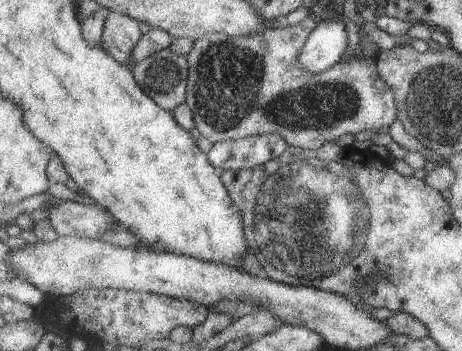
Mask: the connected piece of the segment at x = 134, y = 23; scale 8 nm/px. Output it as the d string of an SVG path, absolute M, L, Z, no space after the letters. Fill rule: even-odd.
M110 11L107 15L102 45L121 64L130 64L133 49L144 35L139 21L119 11Z

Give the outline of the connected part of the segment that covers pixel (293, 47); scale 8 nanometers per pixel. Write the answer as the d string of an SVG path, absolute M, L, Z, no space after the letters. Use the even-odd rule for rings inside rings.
M311 14L304 18L301 22L294 25L287 25L284 28L270 28L263 32L258 32L247 36L233 36L227 33L209 33L195 41L192 51L186 55L190 64L190 75L187 82L187 94L185 94L185 102L189 104L189 108L193 110L193 120L195 120L195 128L198 132L209 139L213 143L221 141L239 140L248 136L280 134L285 140L296 147L304 149L318 149L327 143L337 143L338 139L345 135L354 135L363 132L363 130L371 130L376 132L383 126L389 126L392 122L398 119L398 108L396 105L396 93L393 87L380 75L378 71L378 56L381 49L377 48L368 56L361 54L361 46L357 44L355 56L348 61L341 61L334 64L331 68L320 73L310 73L300 65L300 52L304 48L309 35L314 28L319 26L319 21Z

